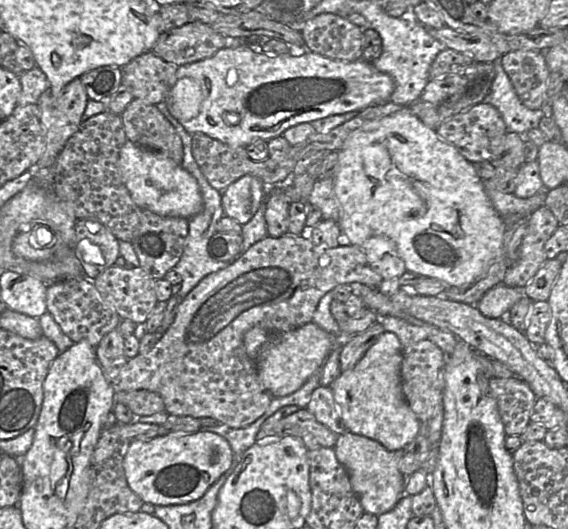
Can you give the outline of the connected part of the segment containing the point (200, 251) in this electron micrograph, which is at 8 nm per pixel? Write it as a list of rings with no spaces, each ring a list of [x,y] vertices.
[[[165,102],[157,104],[157,108],[162,112],[162,114],[167,118],[167,120],[175,128],[176,132],[180,136],[183,143],[184,156],[182,161],[182,166],[186,169],[198,182],[200,191],[203,198],[202,210],[195,216],[189,219],[189,230],[188,235],[185,240],[183,253],[173,267],[175,271],[180,274],[182,278],[182,288],[177,293],[181,298],[184,298],[206,275],[218,271],[232,264],[230,261],[216,261],[211,258],[208,252],[208,243],[212,235],[217,231],[217,223],[225,215],[222,206],[222,193],[214,189],[207,181],[202,171],[200,170],[194,156],[192,153],[192,134],[188,133],[182,124],[172,117],[167,109]]]

